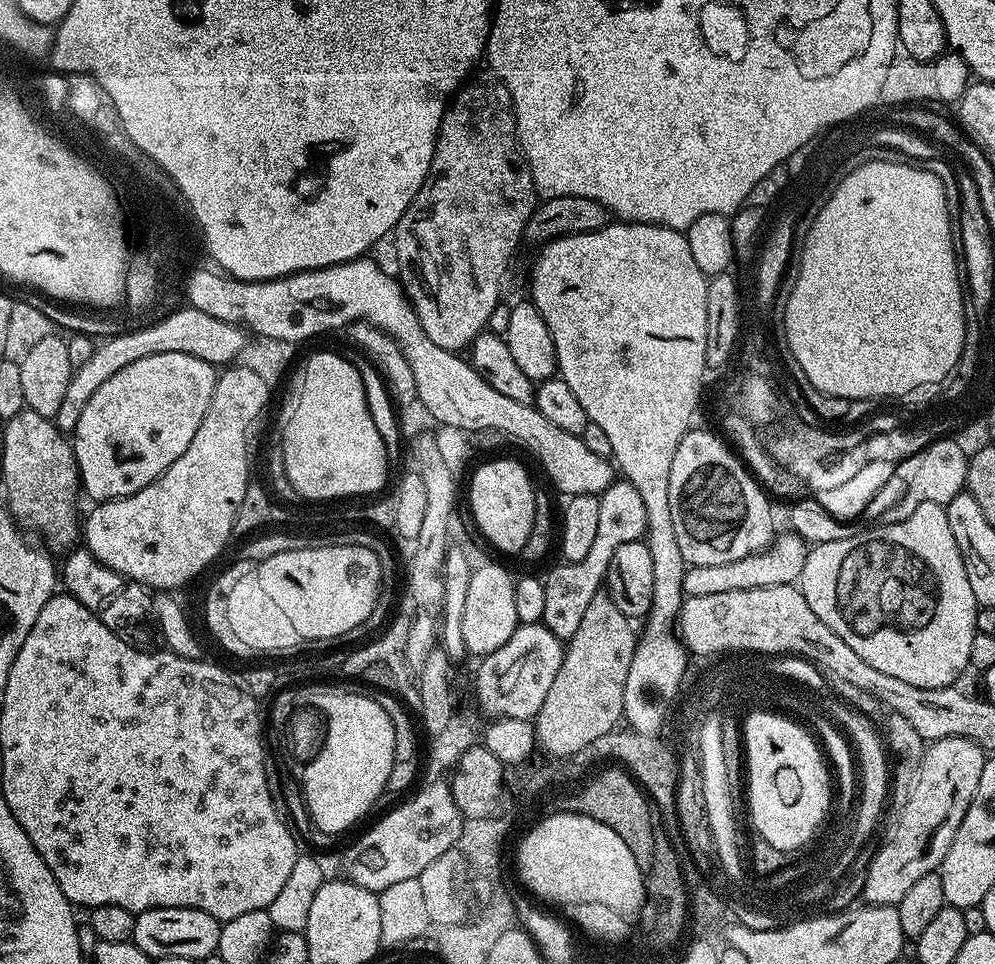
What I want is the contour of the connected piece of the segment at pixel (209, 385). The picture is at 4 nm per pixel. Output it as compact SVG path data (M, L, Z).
M171 352L170 354L150 354L150 358L138 358L138 362L130 362L130 366L122 366L122 370L118 370L118 374L106 378L106 382L102 382L102 386L98 386L98 390L94 390L94 398L90 398L90 402L86 402L86 410L82 410L82 418L78 418L74 439L71 441L72 451L76 454L76 465L80 467L83 495L89 496L92 502L133 496L138 494L138 490L150 486L150 482L158 479L170 465L178 462L178 458L182 458L186 446L190 446L194 434L198 434L198 426L202 426L202 418L206 414L206 410L210 406L210 398L214 394L217 375L217 369L200 358L191 357L186 353Z

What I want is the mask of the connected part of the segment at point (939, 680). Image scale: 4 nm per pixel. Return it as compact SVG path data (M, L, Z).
M922 502L922 506L914 509L914 514L910 514L904 520L892 520L887 522L881 528L872 528L869 532L860 532L857 536L837 535L834 540L827 540L824 544L816 544L809 547L808 557L806 558L806 566L802 566L802 574L798 581L800 592L806 598L806 602L810 602L810 610L814 610L814 614L818 614L818 618L822 618L822 622L826 622L826 626L830 626L830 630L834 630L834 634L838 634L838 638L842 638L842 642L846 642L846 646L850 646L850 650L855 650L858 653L858 658L862 658L862 662L870 662L870 666L874 666L874 670L882 670L886 674L892 675L894 678L902 678L902 682L910 682L910 686L922 686L923 688L950 688L957 683L956 679L963 674L964 671L969 671L971 656L970 650L976 636L975 618L978 605L974 598L974 590L970 590L970 578L966 578L966 566L962 562L962 554L958 550L958 542L954 542L954 534L950 530L950 518L948 517L947 507L938 502Z

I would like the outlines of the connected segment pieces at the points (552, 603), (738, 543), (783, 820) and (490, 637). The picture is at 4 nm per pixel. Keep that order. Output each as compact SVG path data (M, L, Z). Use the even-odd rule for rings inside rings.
M613 479L612 485L599 495L598 530L594 533L594 542L590 550L586 550L586 558L571 562L559 562L548 573L543 573L544 589L546 590L546 607L542 609L542 623L562 642L566 642L578 630L586 610L590 607L590 598L601 591L608 574L608 563L614 558L614 550L622 546L622 542L644 540L648 522L646 506L642 506L642 494L634 490L629 480Z
M693 427L684 435L682 442L678 442L674 462L670 465L670 518L674 518L674 535L678 537L682 558L688 566L718 566L722 562L738 562L738 558L763 552L774 539L769 497L756 483L756 477L741 457L719 438L704 428Z
M750 714L742 720L742 747L746 757L748 808L759 839L780 851L805 847L811 841L808 839L821 831L820 823L832 804L821 745L803 724Z
M484 564L473 571L462 613L462 642L468 654L474 654L476 658L494 654L494 650L498 650L498 646L502 646L510 634L514 634L520 624L514 607L515 585L513 573L508 573L500 564Z

